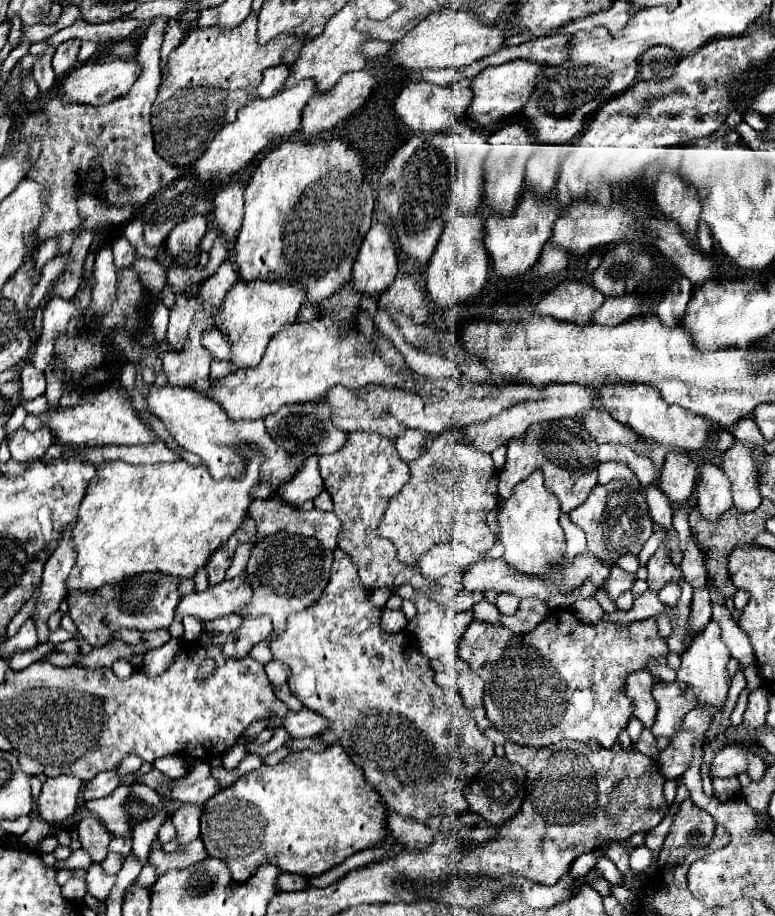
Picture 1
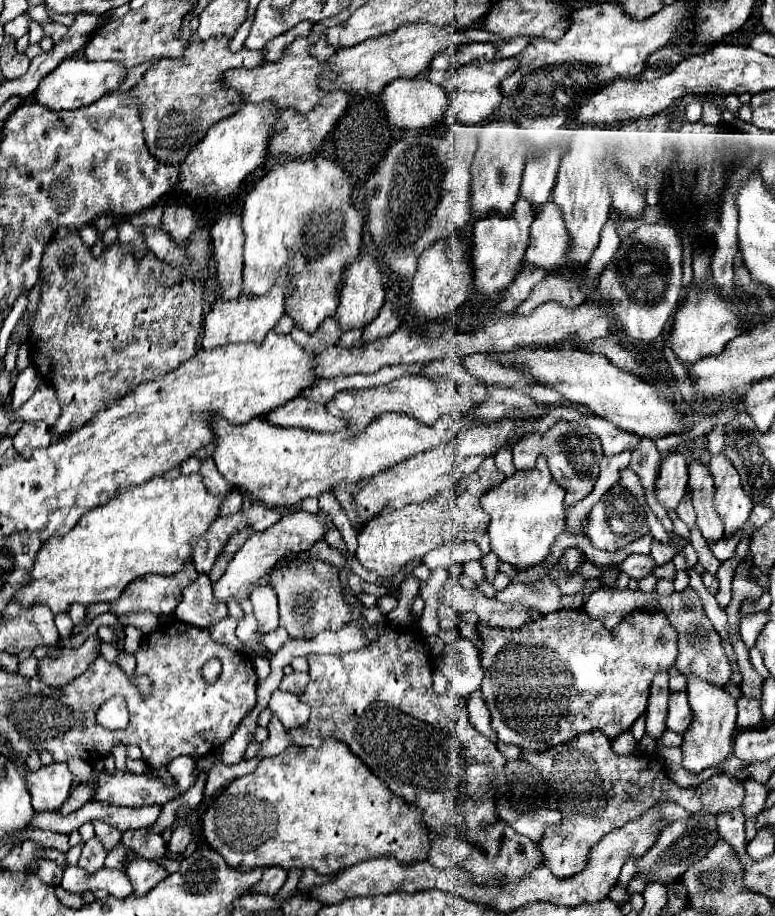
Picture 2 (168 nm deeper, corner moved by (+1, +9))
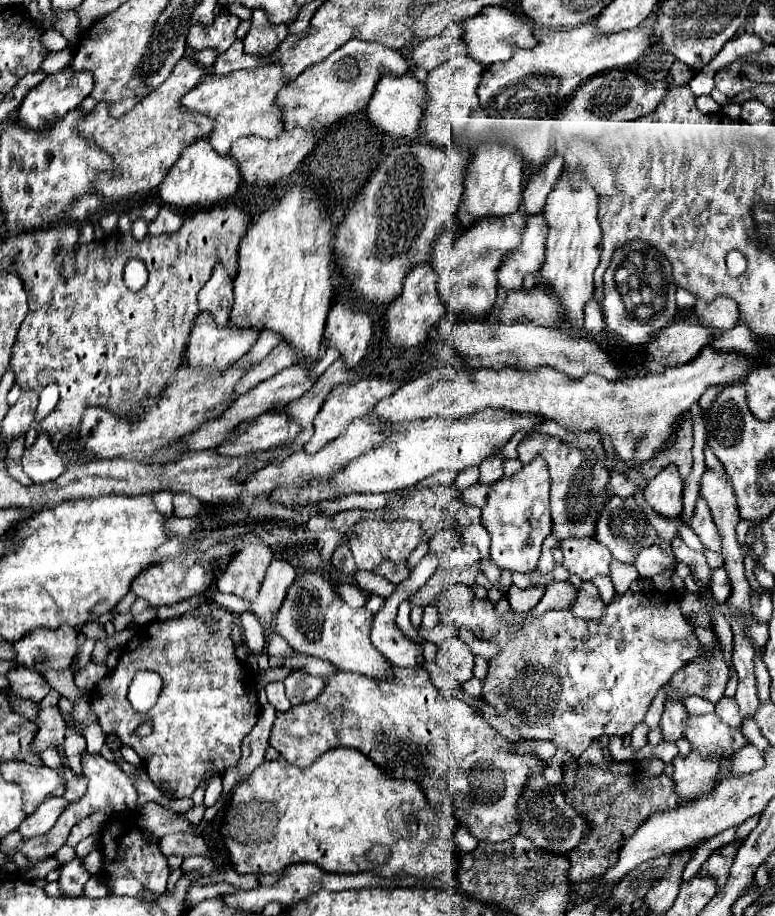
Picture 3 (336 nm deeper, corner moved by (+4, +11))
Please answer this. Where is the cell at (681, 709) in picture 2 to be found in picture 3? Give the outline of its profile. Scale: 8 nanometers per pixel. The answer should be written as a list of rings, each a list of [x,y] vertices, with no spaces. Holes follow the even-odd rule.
[[[715,712],[703,714],[701,718],[689,716],[687,740],[703,756],[721,754],[721,758],[731,758],[743,746],[747,746],[747,738],[743,736],[741,728],[731,728],[723,724]]]

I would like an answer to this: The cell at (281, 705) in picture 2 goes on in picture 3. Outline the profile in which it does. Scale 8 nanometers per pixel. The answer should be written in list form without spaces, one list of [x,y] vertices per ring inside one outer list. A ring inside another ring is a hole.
[[[283,682],[267,684],[267,686],[265,686],[265,692],[267,692],[267,700],[269,700],[269,704],[275,706],[277,712],[287,712],[287,710],[291,708],[289,698],[285,696],[285,686],[283,686]]]

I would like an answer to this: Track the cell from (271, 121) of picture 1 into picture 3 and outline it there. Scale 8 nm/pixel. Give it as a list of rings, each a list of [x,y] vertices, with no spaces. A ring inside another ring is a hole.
[[[199,138],[195,144],[183,150],[173,170],[169,170],[169,174],[159,184],[157,190],[161,200],[169,206],[181,206],[181,208],[195,206],[195,204],[209,206],[235,194],[235,190],[239,188],[239,182],[241,182],[241,176],[239,176],[239,168],[235,166],[235,158],[215,154],[209,142],[205,138]]]

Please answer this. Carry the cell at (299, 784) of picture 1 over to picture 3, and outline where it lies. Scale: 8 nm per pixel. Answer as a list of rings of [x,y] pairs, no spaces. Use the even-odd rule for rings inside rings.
[[[339,748],[339,750],[329,750],[327,754],[319,756],[309,768],[295,768],[291,766],[289,762],[285,762],[283,758],[279,760],[273,760],[273,762],[263,762],[247,780],[239,782],[231,794],[231,800],[227,804],[227,810],[225,810],[225,822],[223,822],[223,838],[225,838],[225,844],[227,844],[227,850],[231,854],[231,862],[233,862],[233,868],[239,872],[239,874],[279,874],[283,872],[289,864],[297,864],[297,862],[311,862],[311,864],[317,864],[319,868],[323,868],[325,872],[335,872],[335,874],[359,874],[359,872],[371,872],[375,876],[383,876],[383,878],[407,878],[407,876],[415,876],[415,878],[439,878],[443,882],[447,882],[449,886],[455,886],[457,882],[457,844],[453,842],[453,830],[457,828],[457,822],[455,822],[455,816],[453,816],[453,810],[451,806],[447,804],[441,812],[435,812],[435,806],[431,806],[423,794],[423,790],[419,788],[417,782],[413,780],[401,780],[397,782],[395,778],[383,774],[367,756],[363,756],[361,752],[357,750],[351,750],[351,748]],[[373,844],[385,844],[391,848],[391,856],[387,860],[387,864],[383,866],[375,866],[371,868],[371,862],[367,860],[367,852]]]

